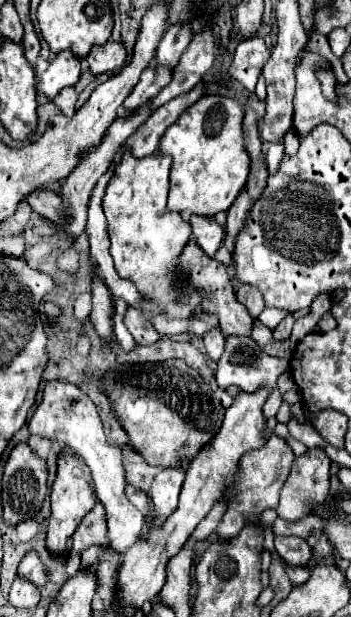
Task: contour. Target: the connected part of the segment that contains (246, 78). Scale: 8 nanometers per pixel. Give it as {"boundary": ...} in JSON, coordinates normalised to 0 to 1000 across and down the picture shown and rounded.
{"boundary":[[[741,60],[695,63],[672,76],[661,109],[650,112],[650,125],[684,131],[712,151],[724,151],[741,115],[764,96],[769,96],[769,83],[752,73],[752,63],[741,63]]]}

